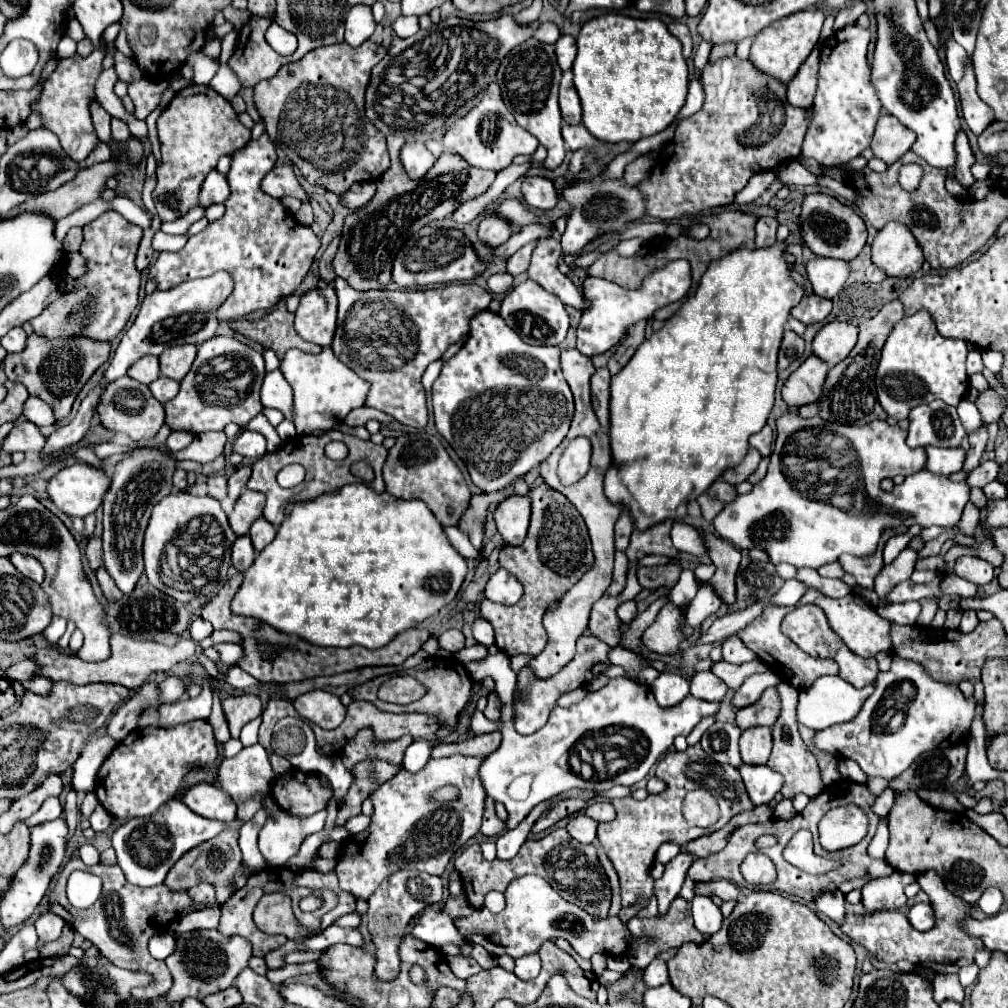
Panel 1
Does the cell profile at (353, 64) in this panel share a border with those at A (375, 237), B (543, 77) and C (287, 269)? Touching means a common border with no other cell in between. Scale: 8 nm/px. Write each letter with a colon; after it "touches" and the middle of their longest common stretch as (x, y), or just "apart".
A: touches (389, 159)
B: apart
C: touches (271, 138)

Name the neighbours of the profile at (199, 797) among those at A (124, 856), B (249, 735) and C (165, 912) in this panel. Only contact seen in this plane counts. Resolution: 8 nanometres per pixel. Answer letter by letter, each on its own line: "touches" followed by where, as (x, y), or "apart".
A: touches (203, 816)
B: apart
C: apart

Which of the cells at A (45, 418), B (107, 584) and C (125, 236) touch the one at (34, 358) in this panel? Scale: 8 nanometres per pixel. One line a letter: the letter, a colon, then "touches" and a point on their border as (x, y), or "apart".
A: touches (46, 404)
B: apart
C: touches (70, 337)

